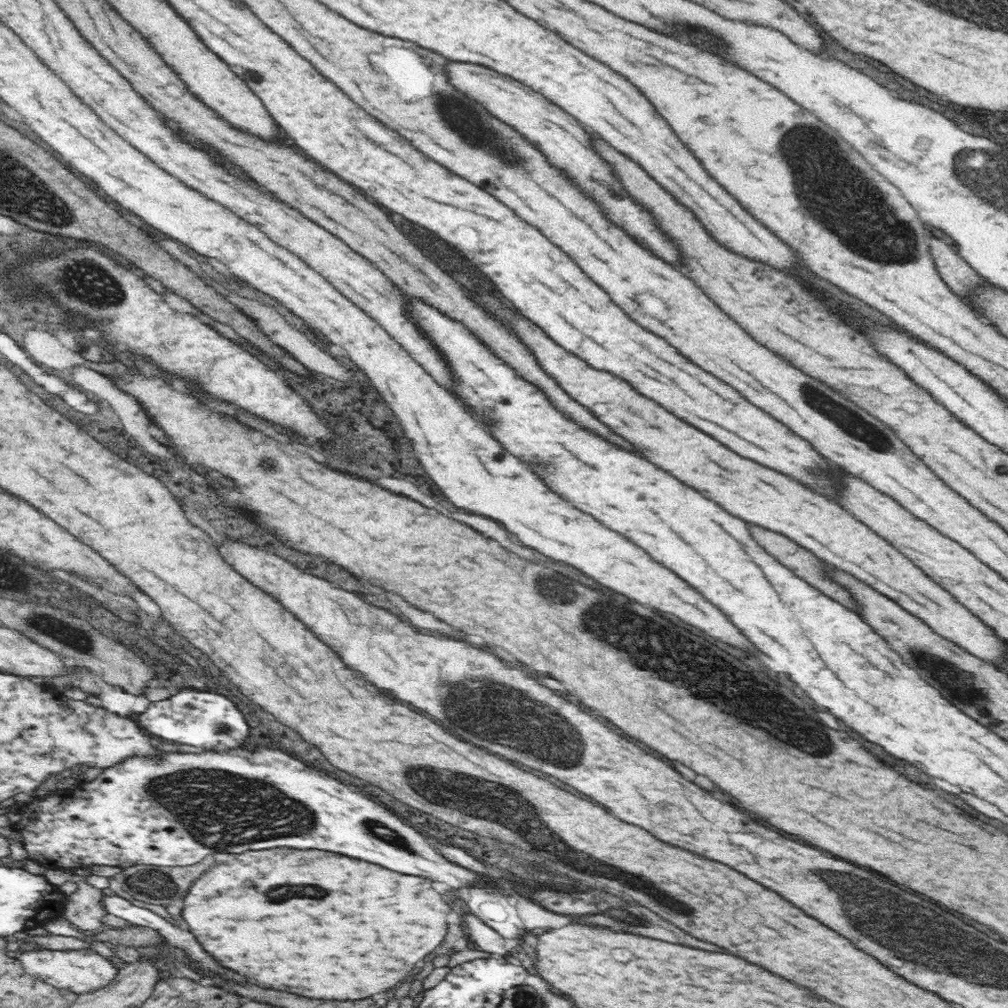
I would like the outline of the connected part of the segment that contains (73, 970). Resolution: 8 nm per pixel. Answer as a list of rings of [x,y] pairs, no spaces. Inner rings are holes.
[[[40,948],[40,952],[24,952],[20,955],[19,962],[26,968],[26,972],[33,977],[42,979],[46,984],[56,988],[84,994],[92,990],[104,988],[115,979],[119,970],[112,961],[100,956],[94,950],[66,950],[52,952]]]

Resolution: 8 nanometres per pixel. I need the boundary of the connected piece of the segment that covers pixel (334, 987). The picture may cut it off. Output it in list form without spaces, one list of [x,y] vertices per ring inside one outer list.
[[[280,847],[228,853],[225,862],[213,864],[182,894],[182,921],[204,951],[222,966],[298,996],[362,1000],[398,984],[444,938],[450,906],[432,888],[432,880],[390,872],[378,864],[350,860],[336,852],[290,850]]]

